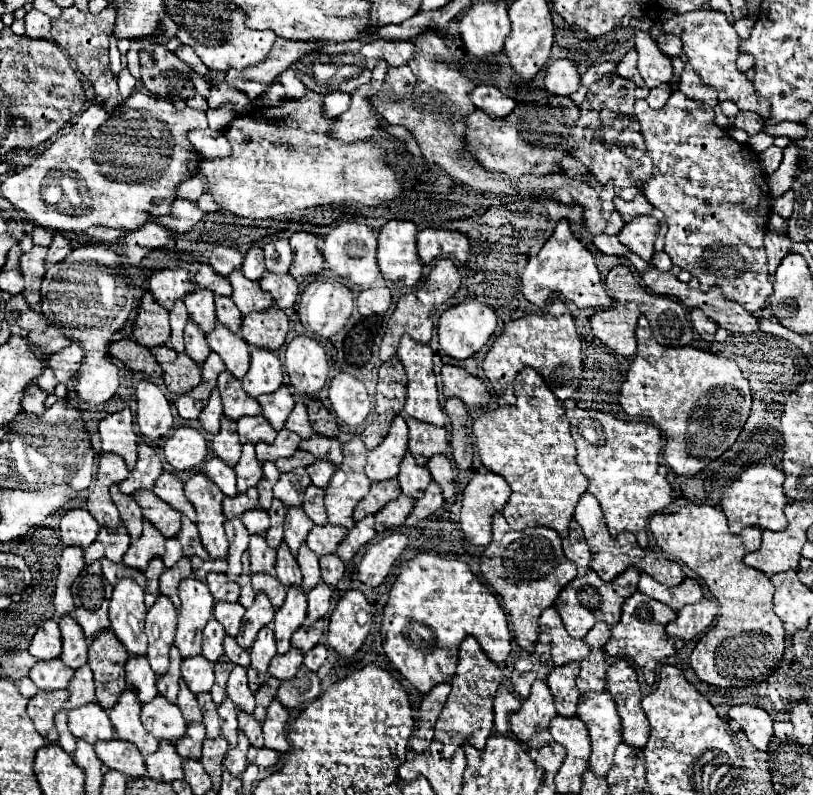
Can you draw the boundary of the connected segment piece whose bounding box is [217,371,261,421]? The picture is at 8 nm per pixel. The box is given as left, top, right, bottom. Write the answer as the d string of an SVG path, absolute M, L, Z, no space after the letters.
M223 371L217 379L217 389L221 393L223 411L225 411L227 417L237 421L239 417L261 413L259 403L241 389L241 381L237 377L233 377L233 373Z

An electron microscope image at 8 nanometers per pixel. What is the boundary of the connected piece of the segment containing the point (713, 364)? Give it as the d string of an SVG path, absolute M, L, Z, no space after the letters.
M641 317L637 325L637 355L627 371L625 383L621 385L619 405L629 415L653 419L657 429L665 435L663 457L667 465L679 475L695 475L711 459L721 457L739 437L751 411L751 389L749 381L743 377L741 369L733 359L725 359L715 353L695 349L691 345L675 349L663 347L653 339L651 329L645 323L645 317Z

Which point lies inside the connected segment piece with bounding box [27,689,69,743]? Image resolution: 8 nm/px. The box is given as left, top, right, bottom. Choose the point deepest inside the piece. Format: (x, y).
(42, 707)

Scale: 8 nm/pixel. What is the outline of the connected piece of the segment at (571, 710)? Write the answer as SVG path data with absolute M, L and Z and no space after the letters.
M579 663L569 665L553 665L547 677L547 685L553 689L557 713L563 717L573 717L577 711L577 701L581 697L575 687L575 677L579 673Z

